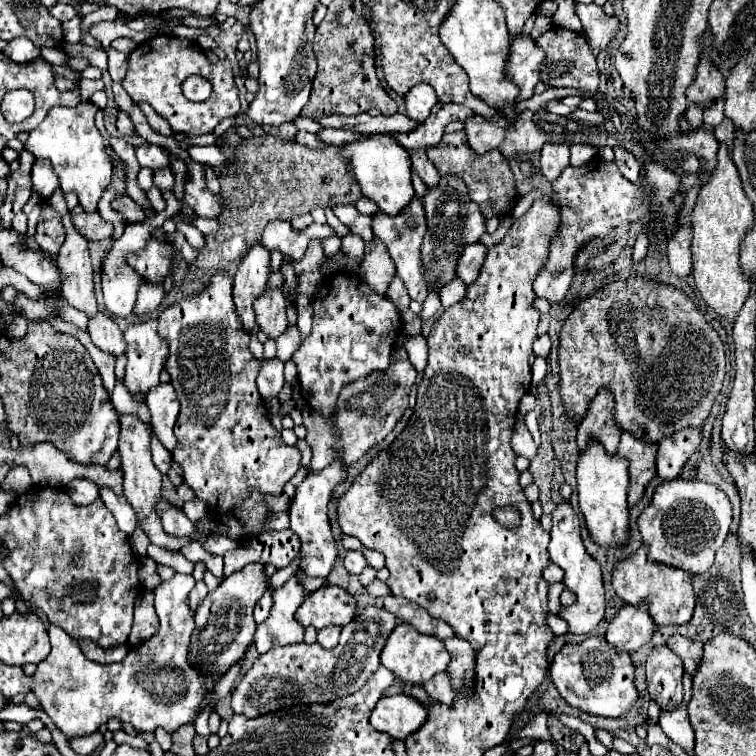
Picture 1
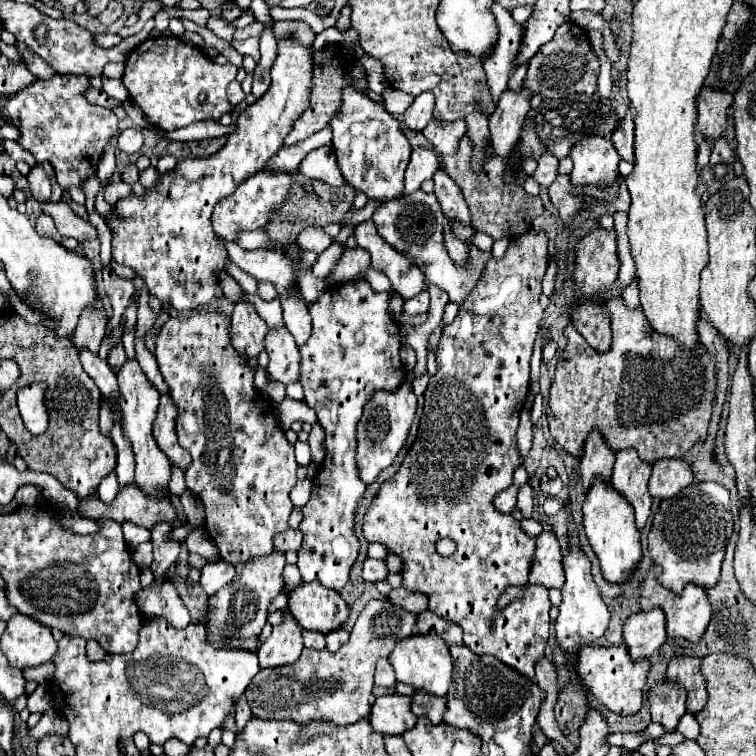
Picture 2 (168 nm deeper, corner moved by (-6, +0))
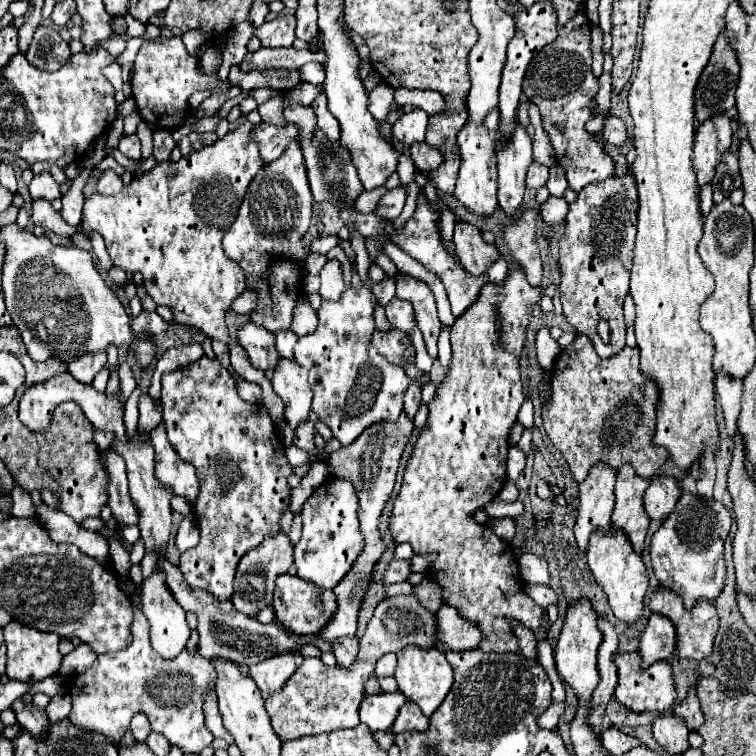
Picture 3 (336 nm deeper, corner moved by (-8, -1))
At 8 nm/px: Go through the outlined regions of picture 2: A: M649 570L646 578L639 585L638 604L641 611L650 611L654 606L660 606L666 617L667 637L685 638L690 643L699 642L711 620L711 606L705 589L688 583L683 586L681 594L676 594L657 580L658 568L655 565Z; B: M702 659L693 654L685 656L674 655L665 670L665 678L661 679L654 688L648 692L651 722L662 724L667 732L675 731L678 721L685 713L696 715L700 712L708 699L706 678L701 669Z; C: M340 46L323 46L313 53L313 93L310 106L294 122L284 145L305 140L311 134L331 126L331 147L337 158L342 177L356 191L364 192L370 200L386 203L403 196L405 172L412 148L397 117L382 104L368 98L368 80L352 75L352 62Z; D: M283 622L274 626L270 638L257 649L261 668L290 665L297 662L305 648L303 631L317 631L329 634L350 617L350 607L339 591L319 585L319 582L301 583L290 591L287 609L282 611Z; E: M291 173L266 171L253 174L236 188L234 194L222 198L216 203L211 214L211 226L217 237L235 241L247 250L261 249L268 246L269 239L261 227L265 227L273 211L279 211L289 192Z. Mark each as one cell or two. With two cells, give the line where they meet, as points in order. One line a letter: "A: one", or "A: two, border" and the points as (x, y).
A: one
B: two, border (665, 677), (678, 681), (685, 689), (685, 709), (687, 712)
C: two, border (365, 94), (352, 87), (347, 88), (341, 96), (340, 112), (329, 124)
D: two, border (287, 608), (288, 612), (303, 630)
E: two, border (260, 229), (241, 230), (236, 235), (235, 241)

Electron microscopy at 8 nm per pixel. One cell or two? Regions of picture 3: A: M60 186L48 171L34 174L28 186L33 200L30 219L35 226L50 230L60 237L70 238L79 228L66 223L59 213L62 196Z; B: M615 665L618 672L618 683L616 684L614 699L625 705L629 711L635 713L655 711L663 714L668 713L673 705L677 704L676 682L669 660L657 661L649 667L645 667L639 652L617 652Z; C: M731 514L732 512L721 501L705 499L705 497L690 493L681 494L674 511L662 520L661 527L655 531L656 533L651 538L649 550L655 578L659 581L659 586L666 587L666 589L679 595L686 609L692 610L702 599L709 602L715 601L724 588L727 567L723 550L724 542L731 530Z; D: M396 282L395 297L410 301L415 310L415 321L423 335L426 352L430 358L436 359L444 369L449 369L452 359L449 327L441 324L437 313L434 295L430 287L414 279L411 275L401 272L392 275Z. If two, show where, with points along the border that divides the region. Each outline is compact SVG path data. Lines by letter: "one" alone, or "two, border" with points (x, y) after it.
A: two, border (33, 200), (43, 198), (58, 211)
B: one
C: one
D: two, border (443, 325), (436, 342), (437, 355)

